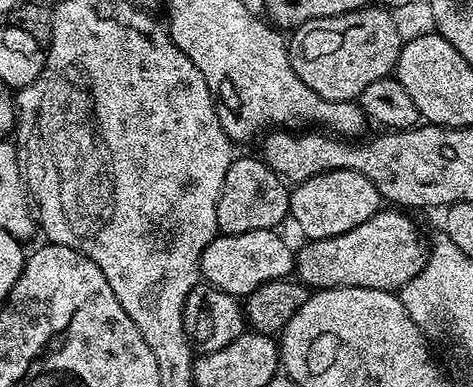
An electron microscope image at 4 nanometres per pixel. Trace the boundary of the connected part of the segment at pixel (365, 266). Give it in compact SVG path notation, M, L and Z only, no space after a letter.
M380 209L376 215L369 217L369 221L361 221L357 229L349 229L349 233L304 242L304 247L295 251L294 274L298 282L304 283L308 289L315 291L328 291L334 287L364 287L378 291L398 292L421 271L429 250L428 244L426 242L423 244L414 221L407 215L410 214L399 209Z

